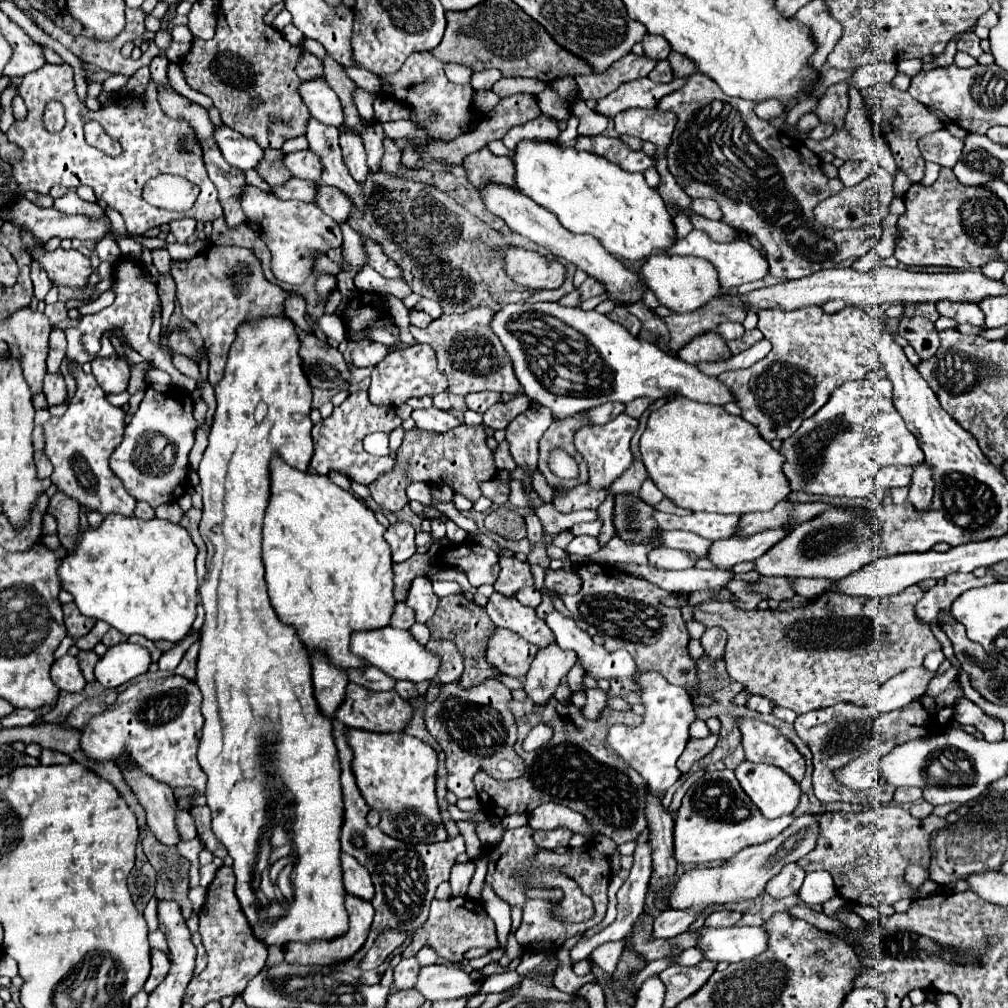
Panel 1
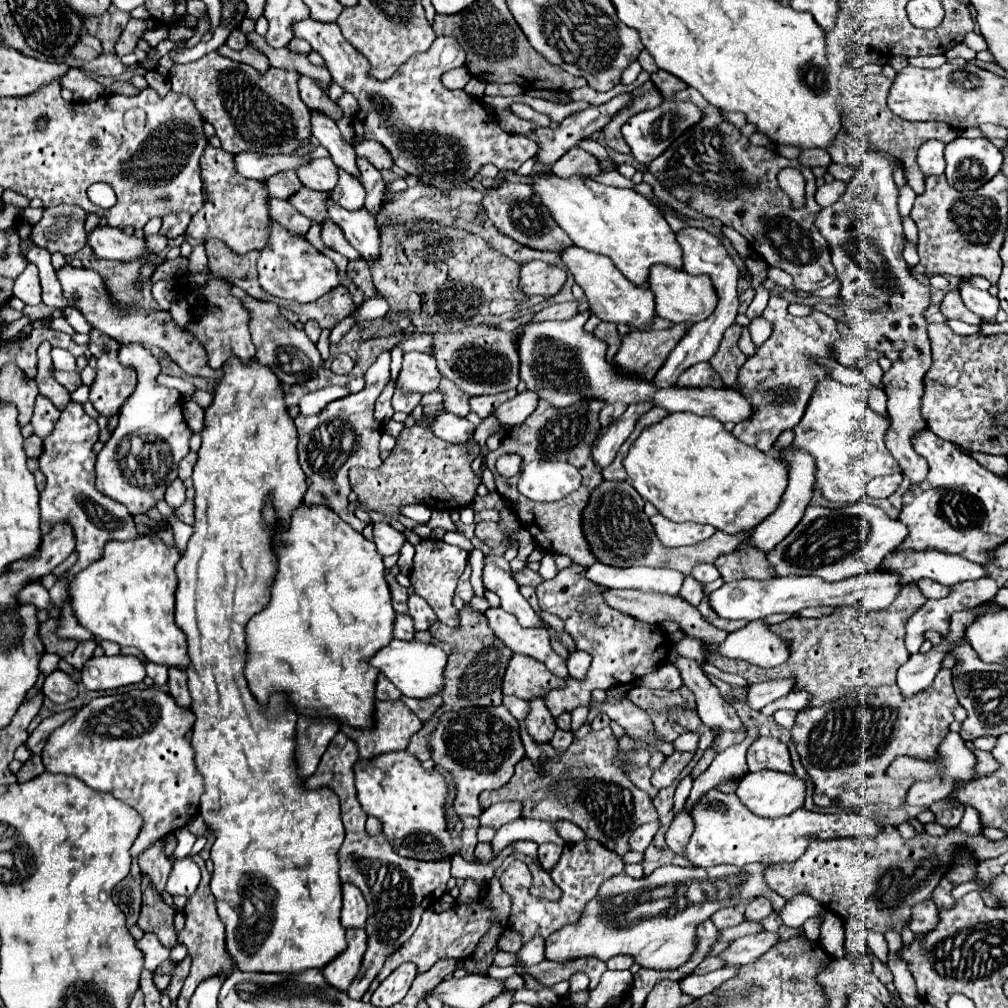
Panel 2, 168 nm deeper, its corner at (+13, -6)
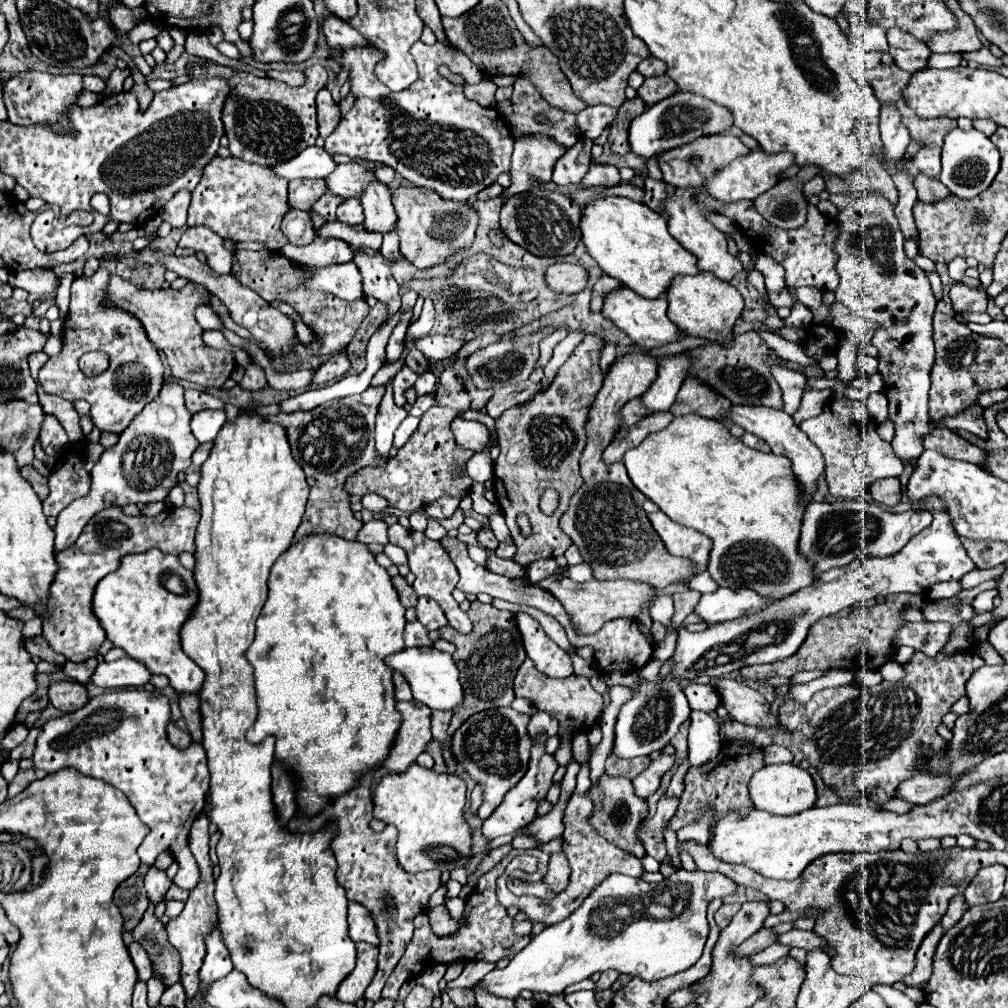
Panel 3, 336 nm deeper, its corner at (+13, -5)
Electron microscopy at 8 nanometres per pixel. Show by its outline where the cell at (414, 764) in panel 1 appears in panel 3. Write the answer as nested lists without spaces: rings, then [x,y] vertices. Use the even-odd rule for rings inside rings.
[[[412,763],[404,773],[384,775],[374,789],[374,817],[398,829],[396,855],[400,865],[410,873],[420,873],[430,869],[452,871],[454,867],[462,867],[470,861],[472,835],[470,827],[464,821],[464,805],[466,805],[466,783],[460,777],[452,773],[436,773],[432,769],[420,767],[418,763]]]

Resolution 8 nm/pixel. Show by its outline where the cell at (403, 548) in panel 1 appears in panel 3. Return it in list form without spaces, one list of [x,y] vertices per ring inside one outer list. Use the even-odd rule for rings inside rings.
[[[372,519],[372,521],[364,523],[364,527],[358,533],[358,541],[364,545],[368,545],[368,543],[386,545],[388,543],[388,525],[382,519]]]

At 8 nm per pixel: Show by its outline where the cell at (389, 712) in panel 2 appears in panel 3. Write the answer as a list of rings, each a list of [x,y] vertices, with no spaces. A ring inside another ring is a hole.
[[[398,701],[396,709],[402,715],[400,731],[392,743],[388,759],[382,763],[388,771],[406,771],[408,765],[424,751],[426,743],[432,739],[430,733],[430,709],[418,701]]]

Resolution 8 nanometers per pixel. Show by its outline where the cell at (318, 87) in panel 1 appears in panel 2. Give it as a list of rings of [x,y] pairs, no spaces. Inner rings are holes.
[[[312,112],[312,136],[330,152],[330,158],[338,168],[360,180],[360,170],[356,166],[356,152],[352,144],[340,134],[336,122],[320,112]]]

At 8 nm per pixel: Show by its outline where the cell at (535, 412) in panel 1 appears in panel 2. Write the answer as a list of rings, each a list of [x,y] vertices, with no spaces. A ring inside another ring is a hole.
[[[504,454],[498,458],[498,464],[496,464],[502,476],[516,476],[520,472],[520,466],[522,466],[522,460],[516,454]]]

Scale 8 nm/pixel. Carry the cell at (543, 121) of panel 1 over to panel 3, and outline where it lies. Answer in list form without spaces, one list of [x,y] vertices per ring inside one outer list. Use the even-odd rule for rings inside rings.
[[[436,41],[434,45],[414,43],[412,57],[418,67],[418,79],[404,91],[390,91],[374,77],[374,65],[382,55],[378,49],[350,47],[332,51],[326,45],[326,51],[330,59],[348,73],[350,91],[356,95],[348,115],[344,115],[334,133],[326,137],[324,149],[328,153],[344,153],[352,159],[362,157],[384,163],[414,187],[432,189],[442,199],[452,201],[476,197],[476,193],[492,185],[500,173],[510,171],[514,139],[506,119],[494,107],[480,107],[480,103],[464,99],[462,87],[454,87],[438,71],[446,65],[454,73],[460,73],[466,83],[490,81],[456,45],[448,41]]]

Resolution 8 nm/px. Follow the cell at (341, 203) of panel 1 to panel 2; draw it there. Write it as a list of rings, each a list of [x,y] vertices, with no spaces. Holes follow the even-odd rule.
[[[326,220],[326,222],[322,224],[322,240],[324,240],[324,244],[326,244],[328,248],[340,252],[340,254],[346,256],[348,260],[360,258],[358,252],[348,244],[348,240],[344,238],[344,234],[340,232],[340,228],[338,228],[332,220]]]

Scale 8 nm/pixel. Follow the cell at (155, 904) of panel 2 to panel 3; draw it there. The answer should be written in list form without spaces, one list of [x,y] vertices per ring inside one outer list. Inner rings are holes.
[[[154,903],[148,905],[148,911],[144,913],[132,935],[134,941],[138,941],[150,953],[154,973],[164,975],[166,987],[180,981],[180,955],[176,947],[172,947],[166,939],[166,929],[162,921],[154,915]]]

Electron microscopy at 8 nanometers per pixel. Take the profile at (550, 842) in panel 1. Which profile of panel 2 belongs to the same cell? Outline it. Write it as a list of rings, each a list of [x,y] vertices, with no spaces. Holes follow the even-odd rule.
[[[540,844],[538,846],[538,858],[540,858],[540,864],[546,872],[552,872],[554,866],[558,864],[560,860],[560,854],[562,854],[562,848],[556,846],[556,844]]]

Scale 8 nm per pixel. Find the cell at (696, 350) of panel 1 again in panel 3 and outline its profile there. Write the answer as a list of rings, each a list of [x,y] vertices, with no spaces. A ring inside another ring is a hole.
[[[686,379],[670,411],[672,415],[696,413],[708,419],[720,419],[730,405],[732,403],[728,403],[728,399],[716,395],[716,391],[712,391],[706,383],[700,383],[700,379]]]

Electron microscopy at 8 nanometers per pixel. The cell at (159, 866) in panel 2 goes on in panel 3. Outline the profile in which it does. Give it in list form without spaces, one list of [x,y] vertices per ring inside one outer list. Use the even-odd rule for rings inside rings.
[[[150,867],[146,877],[144,877],[144,885],[146,885],[146,891],[148,891],[148,899],[152,903],[158,903],[164,899],[164,893],[168,891],[168,887],[172,885],[172,881],[168,879],[166,871],[160,871],[158,867]]]

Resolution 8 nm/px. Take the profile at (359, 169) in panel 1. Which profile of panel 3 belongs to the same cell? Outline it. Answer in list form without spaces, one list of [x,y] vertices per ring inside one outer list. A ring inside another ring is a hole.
[[[344,199],[344,203],[338,207],[338,221],[358,225],[364,221],[360,199]]]

